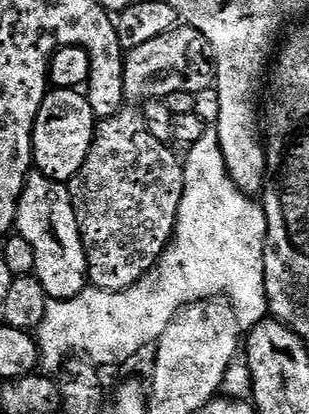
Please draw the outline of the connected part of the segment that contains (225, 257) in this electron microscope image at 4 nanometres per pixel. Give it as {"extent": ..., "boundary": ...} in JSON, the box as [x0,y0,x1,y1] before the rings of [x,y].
{"extent":[34,130,269,373],"boundary":[[[208,130],[200,141],[187,149],[187,152],[188,160],[186,156],[186,159],[183,161],[184,193],[182,194],[180,209],[176,215],[176,231],[168,247],[164,249],[164,255],[161,256],[158,261],[158,267],[154,272],[156,281],[152,281],[152,278],[142,279],[132,288],[125,290],[125,292],[103,292],[103,290],[98,287],[88,286],[85,287],[84,291],[78,293],[77,296],[69,300],[49,299],[44,305],[44,317],[40,320],[34,332],[36,343],[38,343],[40,347],[39,367],[43,369],[45,373],[59,373],[66,358],[71,357],[74,353],[87,358],[97,366],[104,366],[104,364],[124,364],[127,360],[134,359],[143,348],[149,347],[148,349],[151,349],[153,345],[159,341],[160,335],[172,325],[172,321],[175,320],[185,308],[193,304],[212,302],[217,298],[223,298],[227,303],[231,304],[233,312],[236,313],[236,320],[239,322],[241,329],[244,330],[254,327],[258,322],[262,322],[269,315],[268,299],[266,298],[266,290],[264,289],[264,246],[268,238],[267,211],[265,211],[263,207],[260,209],[259,206],[252,201],[255,199],[253,199],[249,193],[242,191],[242,189],[232,181],[232,176],[229,174],[228,167],[224,161],[224,154],[220,149],[220,138],[216,131]]]}

